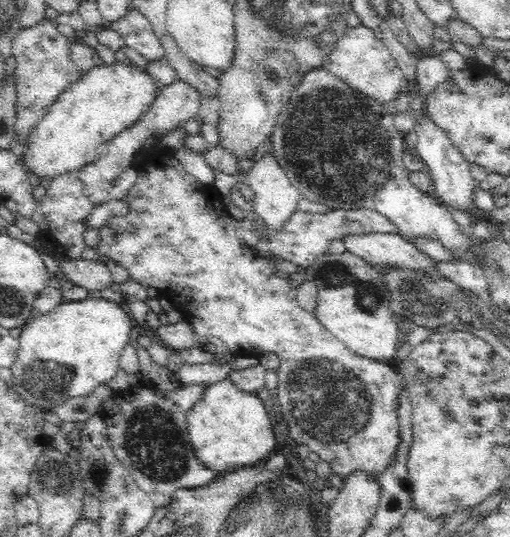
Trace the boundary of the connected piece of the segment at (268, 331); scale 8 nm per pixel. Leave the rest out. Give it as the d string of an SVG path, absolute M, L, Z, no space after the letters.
M153 146L150 153L143 158L143 161L136 165L138 173L137 182L133 184L133 188L121 197L121 200L126 205L126 213L124 216L111 215L109 220L99 229L99 244L97 244L97 255L99 261L103 264L119 264L129 272L130 278L135 282L142 284L145 288L155 288L159 291L159 296L163 296L171 302L172 308L177 310L182 315L185 321L191 324L195 338L200 343L200 348L209 352L209 354L227 354L227 352L240 356L257 357L264 352L273 352L280 359L280 366L277 369L278 387L277 387L277 402L281 407L282 418L287 422L289 436L295 438L299 444L305 444L309 452L315 452L323 462L329 464L329 469L338 476L345 476L355 468L363 468L369 471L373 476L379 476L380 472L394 459L397 446L400 443L399 436L399 397L402 391L405 390L404 378L397 371L394 363L368 359L359 356L357 353L351 352L334 334L331 334L320 322L319 319L307 312L298 303L296 297L296 289L287 283L287 280L277 276L277 268L275 264L280 262L291 262L299 269L310 268L319 259L319 256L325 255L333 249L339 248L340 244L345 241L347 236L361 236L363 234L389 234L398 233L393 224L384 216L367 209L357 210L329 210L327 213L303 212L301 209L295 211L278 229L269 227L261 218L253 218L251 220L237 220L229 215L226 206L223 204L221 194L217 191L214 184L201 184L197 178L187 173L181 162L177 160L173 149L158 149Z

